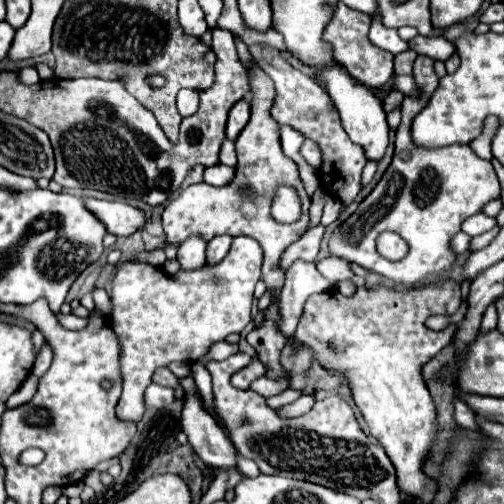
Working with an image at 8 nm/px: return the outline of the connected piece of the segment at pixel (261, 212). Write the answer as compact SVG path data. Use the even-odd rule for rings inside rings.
M254 64L254 68L252 68L252 74L250 74L250 86L252 86L252 94L254 94L254 98L252 98L252 116L250 116L250 120L248 120L248 124L244 126L244 130L240 132L240 136L236 138L236 156L238 156L238 164L236 164L236 174L234 174L234 178L232 178L232 182L228 182L226 186L220 186L220 188L214 188L214 186L208 186L208 184L204 184L204 182L200 182L200 184L192 184L192 186L188 186L188 188L186 188L186 190L184 190L184 192L182 192L182 194L180 194L180 196L176 198L176 200L172 200L172 202L170 202L168 206L166 206L166 210L164 210L164 214L162 214L162 220L164 220L164 232L166 232L166 242L168 242L168 244L162 244L160 245L159 248L163 249L166 245L169 245L169 244L180 244L182 240L186 240L186 236L188 236L188 234L194 234L194 232L198 232L198 234L202 234L202 236L204 236L206 240L212 240L212 236L216 236L216 234L230 234L230 236L238 236L238 234L242 234L242 236L244 236L244 234L246 234L246 236L250 236L250 238L254 238L254 240L258 240L258 242L260 242L260 246L262 246L262 250L264 250L264 264L262 264L262 280L266 282L266 286L268 286L268 290L274 290L274 288L276 288L276 290L280 292L280 288L282 288L282 280L284 280L284 272L280 270L280 266L278 266L278 262L280 262L280 256L282 256L282 252L284 252L284 250L286 250L286 248L288 248L288 246L290 246L292 242L296 242L296 240L298 240L298 238L300 238L300 236L304 234L304 230L306 230L306 226L308 226L308 206L310 206L310 198L306 196L306 192L304 192L304 186L302 186L302 182L300 182L300 178L298 178L298 166L296 166L296 164L294 164L294 162L292 162L292 160L290 160L288 156L284 156L284 152L282 152L282 146L280 146L280 138L278 138L278 124L276 124L276 122L272 120L272 116L270 116L270 100L274 100L274 88L270 88L270 80L266 80L266 74L264 74L264 72L262 72L262 70L260 70L260 68L256 66L256 64ZM240 186L250 186L250 188L254 190L254 196L250 196L250 198L246 198L246 196L240 196L240 194L238 194L238 188L240 188ZM280 186L290 186L290 188L294 188L294 190L298 192L298 198L300 198L300 204L302 204L302 214L300 214L300 218L298 218L296 222L292 222L292 224L282 224L282 222L276 222L276 220L272 218L272 212L270 212L270 208L272 208L272 200L274 200L274 194L276 194L276 190L278 190Z

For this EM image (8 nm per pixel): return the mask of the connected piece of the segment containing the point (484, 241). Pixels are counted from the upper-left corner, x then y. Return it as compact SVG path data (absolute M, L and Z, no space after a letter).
M496 225L492 230L479 236L473 237L469 250L476 251L486 247L497 236L499 230L500 227Z

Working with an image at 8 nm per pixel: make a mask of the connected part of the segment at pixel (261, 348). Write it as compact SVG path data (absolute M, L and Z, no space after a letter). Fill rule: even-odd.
M274 304L268 306L266 322L262 324L262 328L252 330L246 336L246 340L248 340L248 344L254 346L260 362L266 366L266 378L284 382L288 378L288 372L280 364L280 352L286 344L286 338L278 332L278 328L276 328L278 316L274 316L272 312L274 312Z

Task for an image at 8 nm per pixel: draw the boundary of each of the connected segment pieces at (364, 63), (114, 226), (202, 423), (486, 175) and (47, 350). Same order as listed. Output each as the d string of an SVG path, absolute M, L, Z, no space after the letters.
M338 2L332 22L324 30L324 40L332 42L334 46L334 60L348 68L348 72L358 78L364 84L386 84L386 80L392 76L392 54L370 44L368 40L368 28L370 28L370 16L362 12L354 12L346 8L346 4Z
M82 198L82 202L114 236L130 236L144 226L144 214L130 204L96 198Z
M192 376L182 378L180 384L186 390L182 408L182 432L188 436L190 446L204 460L204 464L212 468L234 468L234 448L214 418L204 410Z
M404 98L402 122L396 130L394 158L388 170L384 172L376 188L358 204L356 212L340 224L346 224L350 228L350 244L346 244L346 240L342 240L342 236L338 236L336 230L332 232L328 242L330 254L354 262L404 286L420 286L430 280L436 282L448 278L448 272L456 264L456 254L450 248L452 236L460 232L460 226L466 218L480 214L490 200L500 198L500 182L492 164L488 160L478 158L468 144L452 144L436 150L422 150L410 140L410 124L424 106L424 98Z
M44 342L39 354L36 357L32 373L41 378L49 369L53 358L53 352L50 346Z

